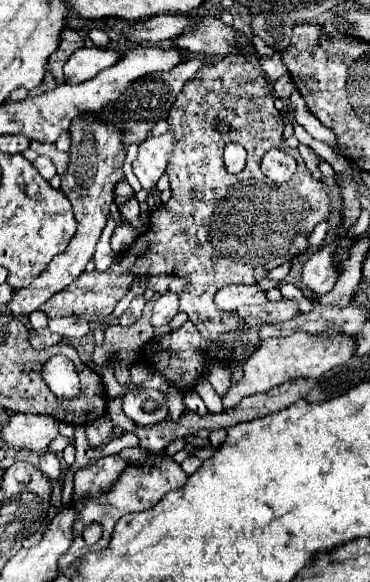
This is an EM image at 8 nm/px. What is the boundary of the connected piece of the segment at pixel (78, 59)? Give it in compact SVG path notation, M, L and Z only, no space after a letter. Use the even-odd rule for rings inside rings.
M82 47L72 53L72 57L64 65L64 81L70 85L84 83L92 79L102 69L112 67L120 59L120 53L114 49L98 49L98 47Z

